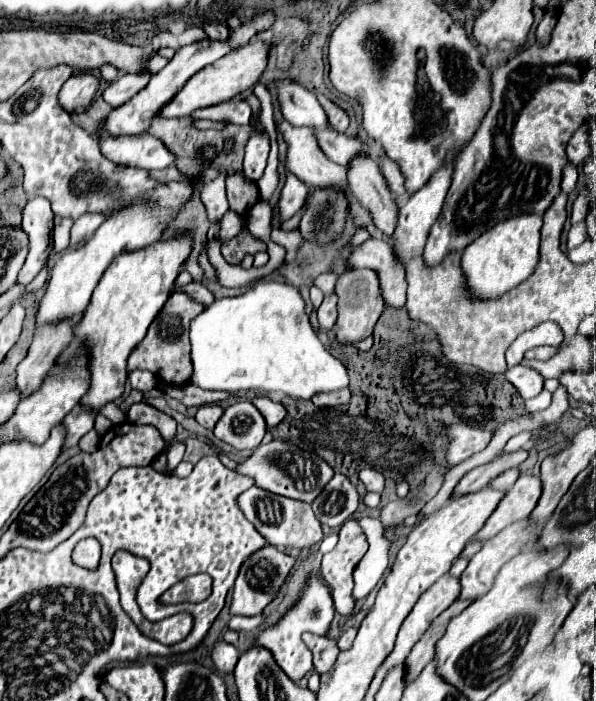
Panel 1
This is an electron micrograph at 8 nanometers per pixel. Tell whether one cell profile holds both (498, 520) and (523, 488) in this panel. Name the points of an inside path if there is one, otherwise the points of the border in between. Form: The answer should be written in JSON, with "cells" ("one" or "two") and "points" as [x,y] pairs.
{"cells":"one","points":[[516,504]]}

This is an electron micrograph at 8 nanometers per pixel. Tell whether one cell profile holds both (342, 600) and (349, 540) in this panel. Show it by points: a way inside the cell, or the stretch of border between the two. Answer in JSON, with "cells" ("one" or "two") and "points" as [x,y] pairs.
{"cells":"one","points":[[340,553]]}

